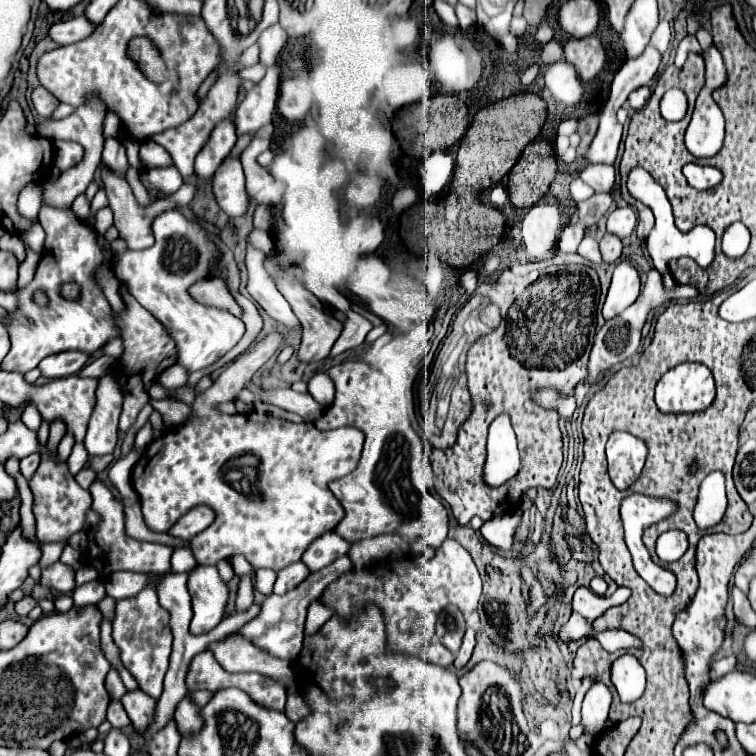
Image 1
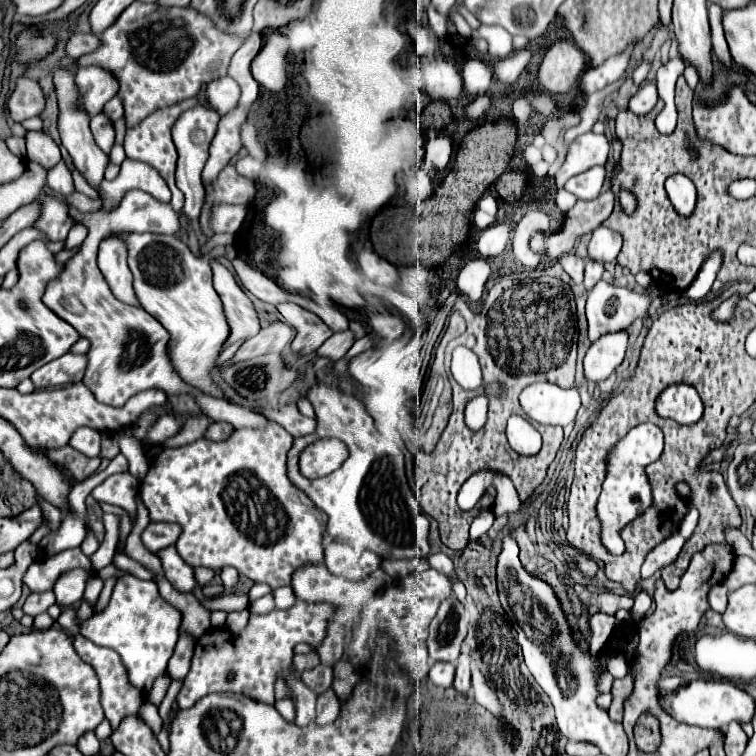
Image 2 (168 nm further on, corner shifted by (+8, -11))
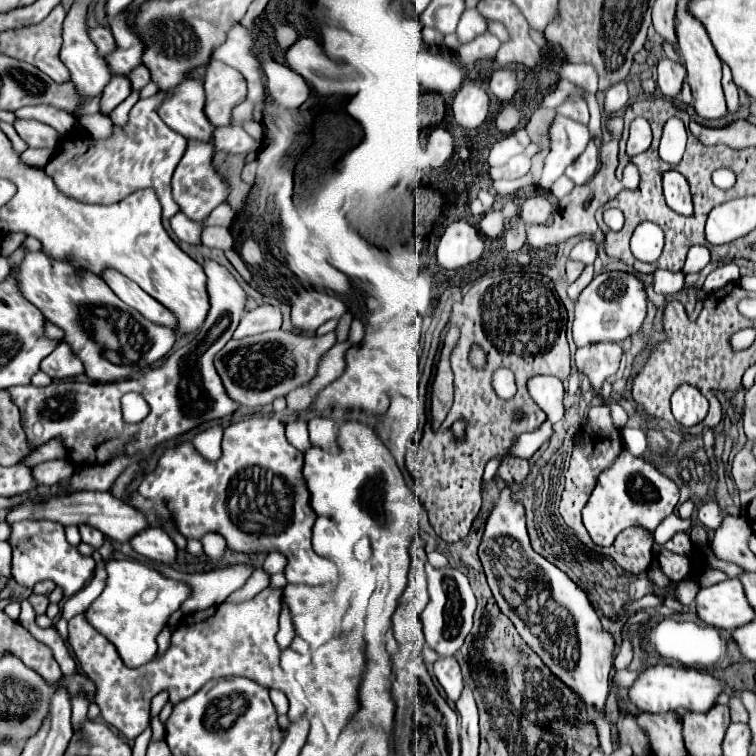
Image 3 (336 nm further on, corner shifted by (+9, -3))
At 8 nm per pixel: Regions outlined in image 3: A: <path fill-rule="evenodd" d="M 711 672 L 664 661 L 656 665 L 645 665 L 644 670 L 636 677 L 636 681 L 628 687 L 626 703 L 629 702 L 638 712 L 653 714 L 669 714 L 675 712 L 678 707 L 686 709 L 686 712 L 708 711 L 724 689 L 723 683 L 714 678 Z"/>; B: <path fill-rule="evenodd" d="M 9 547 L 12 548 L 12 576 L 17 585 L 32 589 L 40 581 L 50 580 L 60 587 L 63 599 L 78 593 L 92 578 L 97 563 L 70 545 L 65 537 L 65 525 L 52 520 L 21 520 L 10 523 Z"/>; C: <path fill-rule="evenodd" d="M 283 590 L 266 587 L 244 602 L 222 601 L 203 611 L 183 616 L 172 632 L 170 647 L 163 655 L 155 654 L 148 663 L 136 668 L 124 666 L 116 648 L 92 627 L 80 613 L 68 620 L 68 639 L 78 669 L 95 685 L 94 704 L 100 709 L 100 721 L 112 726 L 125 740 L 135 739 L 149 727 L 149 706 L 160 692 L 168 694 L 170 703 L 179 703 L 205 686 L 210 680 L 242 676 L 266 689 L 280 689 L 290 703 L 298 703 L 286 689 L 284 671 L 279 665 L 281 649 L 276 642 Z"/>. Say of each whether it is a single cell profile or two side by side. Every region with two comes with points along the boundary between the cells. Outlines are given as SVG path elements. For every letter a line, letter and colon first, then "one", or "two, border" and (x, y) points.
A: one
B: one
C: one

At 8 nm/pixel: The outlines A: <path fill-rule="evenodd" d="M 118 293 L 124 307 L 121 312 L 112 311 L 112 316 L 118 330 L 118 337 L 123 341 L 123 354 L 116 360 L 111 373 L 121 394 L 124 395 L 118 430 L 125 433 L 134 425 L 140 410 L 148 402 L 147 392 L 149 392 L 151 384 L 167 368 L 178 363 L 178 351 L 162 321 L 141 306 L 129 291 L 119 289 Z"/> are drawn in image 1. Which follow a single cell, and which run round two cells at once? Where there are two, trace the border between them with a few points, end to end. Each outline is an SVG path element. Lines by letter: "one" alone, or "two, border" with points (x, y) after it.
A: one

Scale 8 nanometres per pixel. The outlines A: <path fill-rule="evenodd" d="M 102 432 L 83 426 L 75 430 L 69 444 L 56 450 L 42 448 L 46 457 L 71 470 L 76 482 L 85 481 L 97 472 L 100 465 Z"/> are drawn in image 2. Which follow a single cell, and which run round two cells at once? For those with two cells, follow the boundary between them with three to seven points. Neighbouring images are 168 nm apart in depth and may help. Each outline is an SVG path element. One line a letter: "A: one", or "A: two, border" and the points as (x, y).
A: two, border (68, 444), (86, 456), (99, 456)

